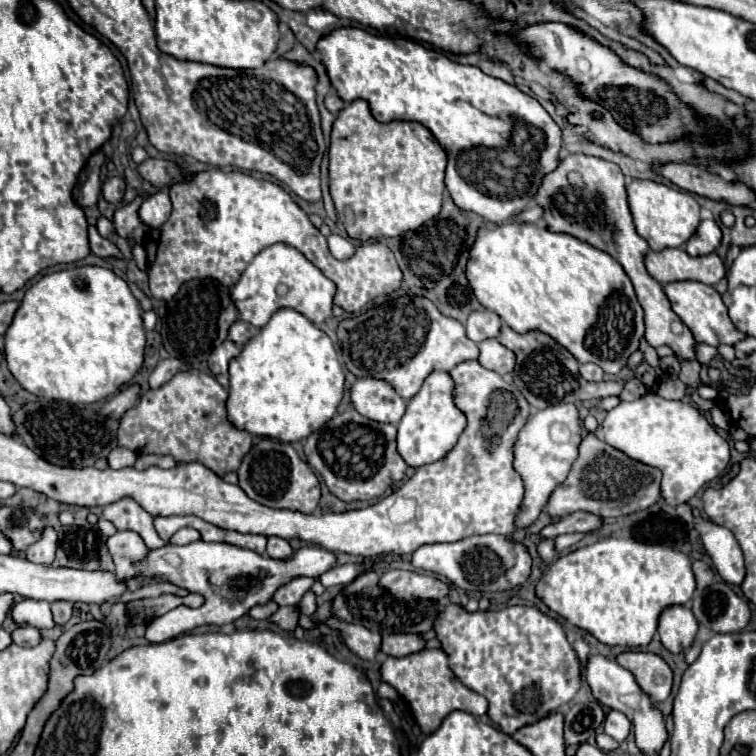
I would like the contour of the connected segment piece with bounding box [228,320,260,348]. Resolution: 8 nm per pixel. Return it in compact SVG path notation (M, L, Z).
M236 320L236 322L230 326L228 338L230 338L232 342L236 342L236 346L242 348L242 346L244 346L250 338L254 338L258 332L260 332L260 330L258 330L256 326L252 326L252 324L244 322L244 320Z

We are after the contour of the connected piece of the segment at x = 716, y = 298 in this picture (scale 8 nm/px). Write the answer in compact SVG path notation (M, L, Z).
M670 282L670 284L664 284L664 292L672 304L672 310L692 330L694 338L700 344L710 344L710 346L736 344L738 340L744 338L744 334L740 334L738 328L732 324L728 310L722 302L722 296L712 286L706 286L702 282Z

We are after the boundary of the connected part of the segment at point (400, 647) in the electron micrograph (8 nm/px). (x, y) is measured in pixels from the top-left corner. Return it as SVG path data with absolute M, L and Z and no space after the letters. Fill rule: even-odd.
M388 634L380 644L380 652L386 656L408 656L412 652L420 652L422 648L424 640L418 634Z

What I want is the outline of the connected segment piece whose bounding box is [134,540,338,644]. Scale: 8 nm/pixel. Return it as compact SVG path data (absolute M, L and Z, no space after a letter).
M202 540L190 542L186 546L166 544L158 550L150 550L146 558L134 564L142 576L176 584L180 588L186 588L188 592L198 592L206 598L206 602L196 610L180 606L154 618L146 626L146 640L160 644L184 632L190 632L202 624L216 624L216 626L232 624L234 620L248 614L250 608L270 602L274 592L282 588L284 584L288 584L290 580L302 578L302 576L318 578L324 572L332 570L336 562L338 560L334 552L318 548L318 546L302 546L288 560L274 560L246 548L232 546L232 544L202 542Z

